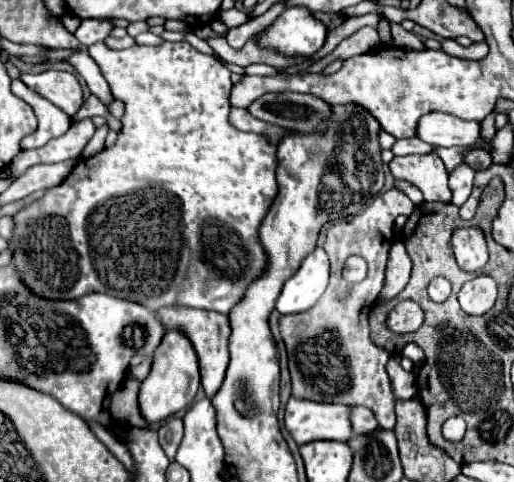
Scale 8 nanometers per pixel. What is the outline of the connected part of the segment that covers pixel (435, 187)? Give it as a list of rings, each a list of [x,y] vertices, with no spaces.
[[[407,155],[393,157],[389,169],[395,179],[405,179],[423,191],[427,202],[450,202],[452,193],[447,185],[447,169],[435,155]]]

